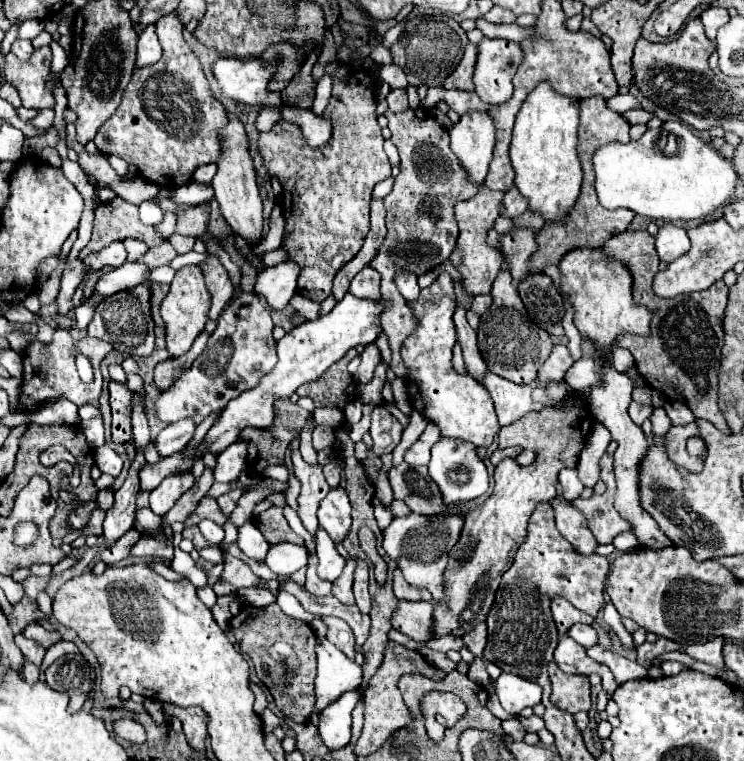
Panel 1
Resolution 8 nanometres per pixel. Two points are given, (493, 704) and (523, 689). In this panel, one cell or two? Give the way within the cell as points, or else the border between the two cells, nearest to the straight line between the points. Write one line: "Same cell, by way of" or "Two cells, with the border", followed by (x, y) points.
Two cells, with the border (497, 695), (500, 699), (500, 704), (502, 704), (502, 708), (504, 708), (506, 712), (517, 715)

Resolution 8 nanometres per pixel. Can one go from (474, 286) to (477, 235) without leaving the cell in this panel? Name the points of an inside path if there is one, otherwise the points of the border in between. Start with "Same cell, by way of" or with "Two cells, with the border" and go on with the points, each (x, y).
Same cell, by way of (480, 261)

